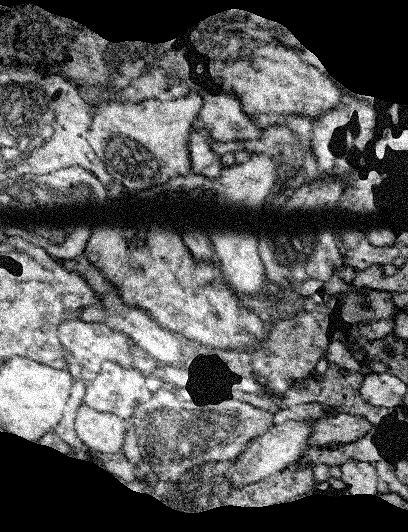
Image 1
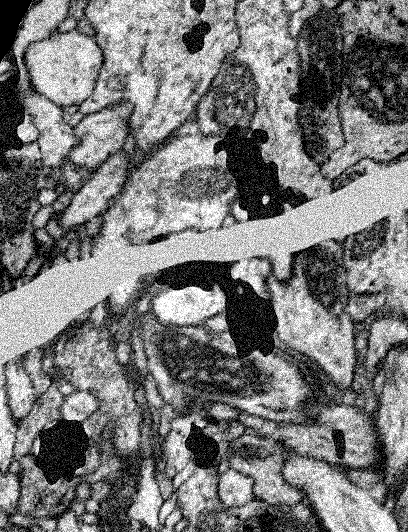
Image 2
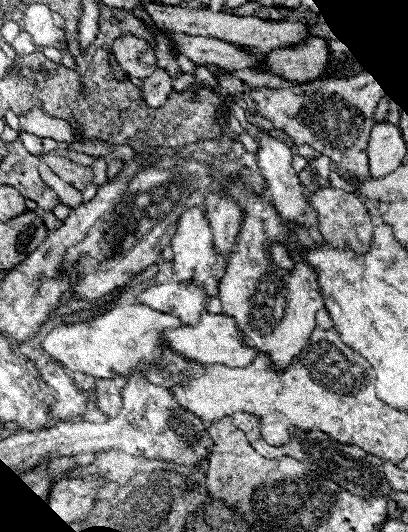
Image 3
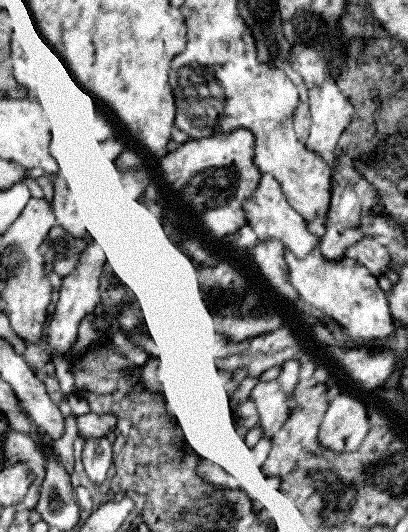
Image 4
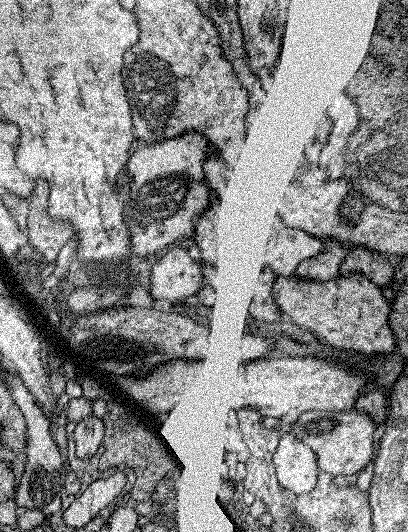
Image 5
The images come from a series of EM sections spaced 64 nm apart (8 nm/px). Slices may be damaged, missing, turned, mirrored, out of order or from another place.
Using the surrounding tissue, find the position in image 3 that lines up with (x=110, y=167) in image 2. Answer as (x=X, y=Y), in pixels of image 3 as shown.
(x=314, y=222)

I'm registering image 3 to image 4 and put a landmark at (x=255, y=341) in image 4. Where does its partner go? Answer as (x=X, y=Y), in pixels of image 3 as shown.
(x=128, y=184)

